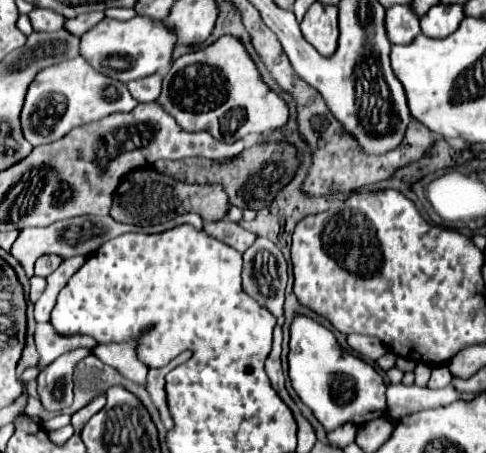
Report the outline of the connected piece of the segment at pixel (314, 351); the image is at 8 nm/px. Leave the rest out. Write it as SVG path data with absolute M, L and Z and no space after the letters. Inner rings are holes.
M296 316L290 326L288 364L292 388L326 432L346 422L360 426L386 416L386 384L382 376L358 356L342 350L334 334L308 316ZM374 412L378 414L374 416Z

